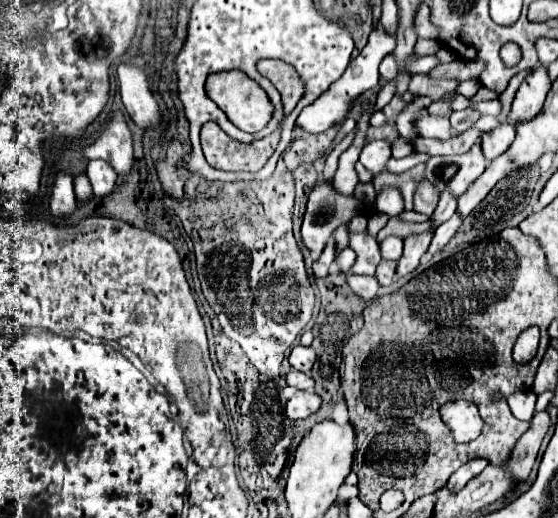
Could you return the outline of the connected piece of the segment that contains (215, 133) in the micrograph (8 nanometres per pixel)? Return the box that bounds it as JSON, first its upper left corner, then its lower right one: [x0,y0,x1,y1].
[201,121,279,171]

